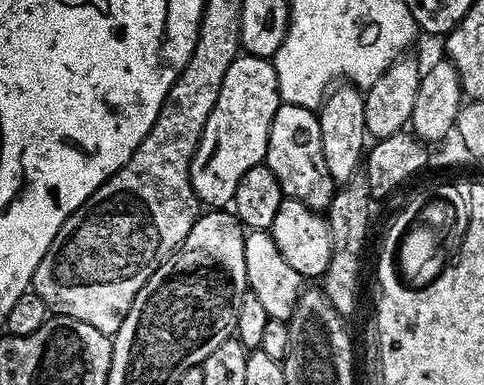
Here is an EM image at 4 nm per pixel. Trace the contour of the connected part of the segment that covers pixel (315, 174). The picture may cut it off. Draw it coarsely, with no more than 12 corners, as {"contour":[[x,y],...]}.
{"contour":[[280,103],[265,163],[317,213],[337,185],[312,109]]}

